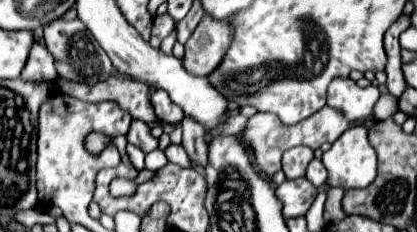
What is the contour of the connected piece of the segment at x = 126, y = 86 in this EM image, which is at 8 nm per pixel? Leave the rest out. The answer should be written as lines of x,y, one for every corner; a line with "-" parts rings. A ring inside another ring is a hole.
111,74
105,82
97,82
93,86
81,84
81,82
69,82
63,78
57,84
65,94
71,94
85,102
97,103
104,100
115,100
115,102
119,102
121,108
129,110
133,118
139,118
147,124
159,120
155,116
151,100
149,100
149,86
143,82
137,82
129,76

